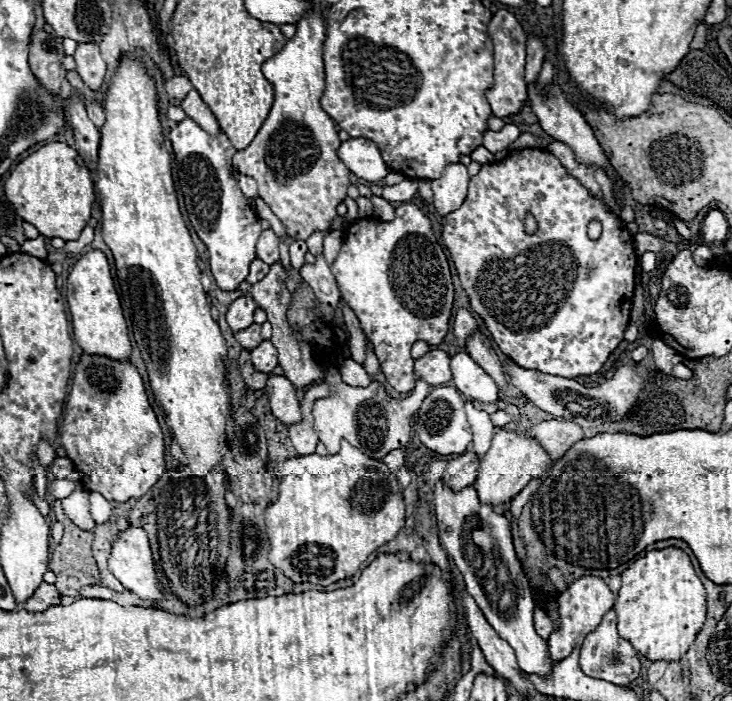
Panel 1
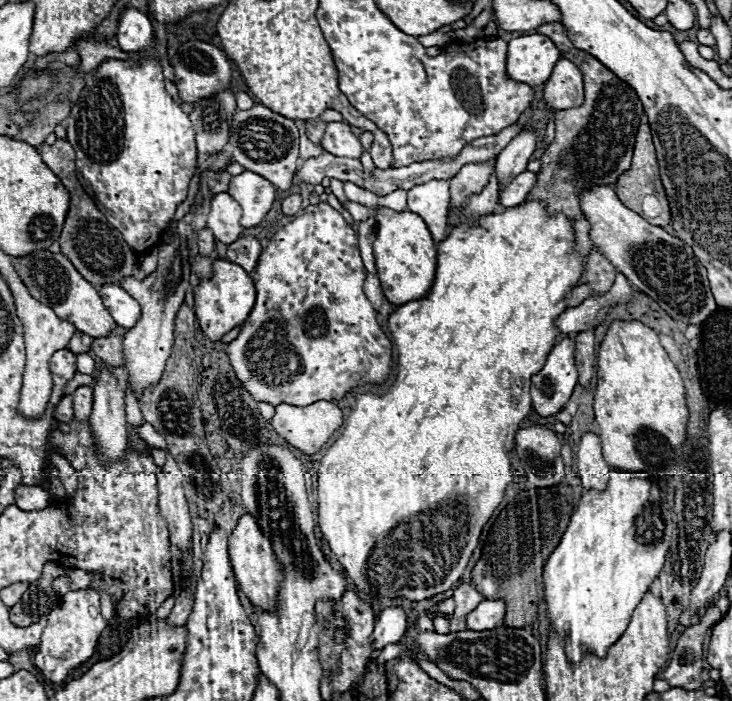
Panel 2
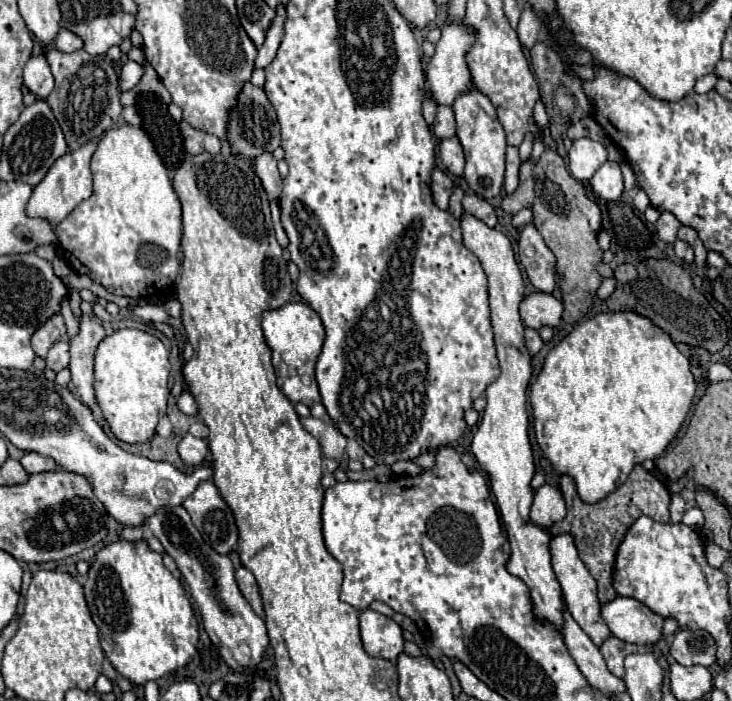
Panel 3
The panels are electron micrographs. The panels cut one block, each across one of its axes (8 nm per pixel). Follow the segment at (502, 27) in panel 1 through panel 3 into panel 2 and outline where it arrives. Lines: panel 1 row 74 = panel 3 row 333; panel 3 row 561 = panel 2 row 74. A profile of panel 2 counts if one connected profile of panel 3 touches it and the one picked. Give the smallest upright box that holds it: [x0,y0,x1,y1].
[506,34,562,86]

